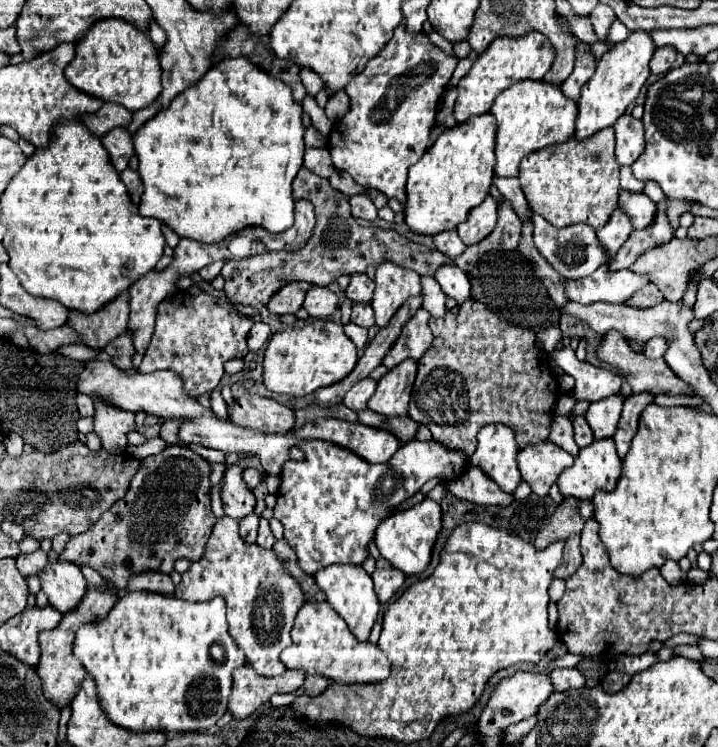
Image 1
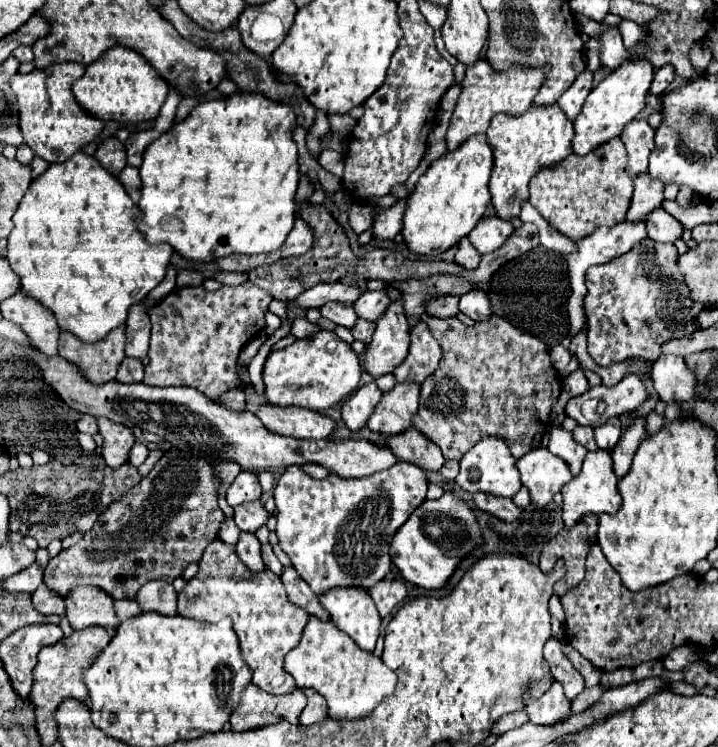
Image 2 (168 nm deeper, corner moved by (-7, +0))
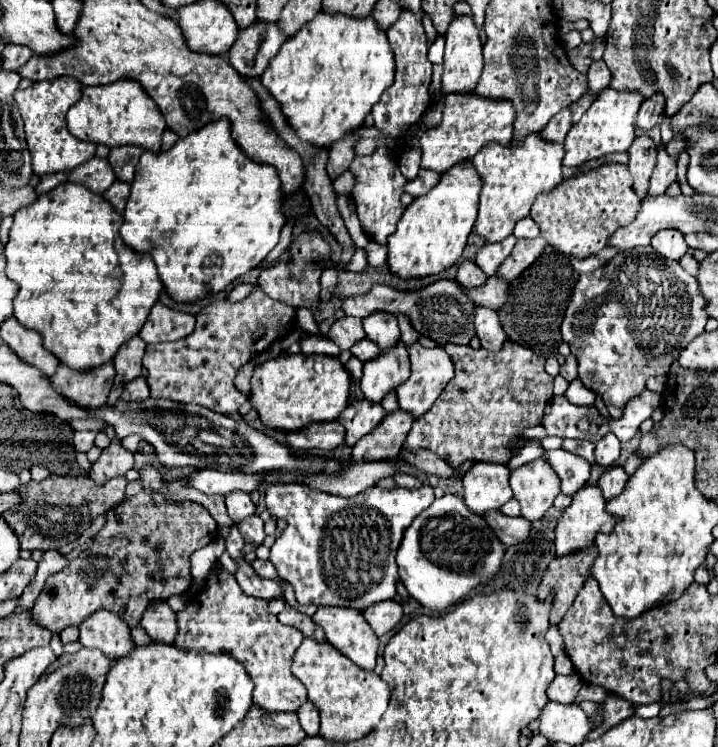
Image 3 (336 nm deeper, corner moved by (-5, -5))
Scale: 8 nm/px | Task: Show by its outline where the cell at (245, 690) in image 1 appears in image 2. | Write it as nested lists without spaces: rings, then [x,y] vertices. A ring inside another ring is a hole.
[[[254,683],[244,687],[244,695],[236,711],[230,715],[232,731],[248,731],[256,727],[264,727],[276,723],[280,717],[288,719],[290,723],[298,723],[298,715],[306,707],[304,689],[296,689],[288,695],[268,695],[260,691]]]

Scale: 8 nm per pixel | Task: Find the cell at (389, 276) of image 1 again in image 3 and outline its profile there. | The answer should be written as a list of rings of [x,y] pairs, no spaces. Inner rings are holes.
[[[400,342],[390,350],[382,350],[376,360],[364,364],[364,376],[360,380],[364,400],[380,404],[384,396],[396,390],[406,378],[410,378],[410,360],[408,348]]]

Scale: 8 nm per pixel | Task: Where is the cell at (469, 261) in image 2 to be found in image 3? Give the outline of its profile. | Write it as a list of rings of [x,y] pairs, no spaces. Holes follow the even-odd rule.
[[[462,262],[460,268],[458,268],[458,276],[456,276],[456,282],[464,288],[476,288],[476,286],[482,286],[486,284],[488,276],[474,264],[474,262]]]

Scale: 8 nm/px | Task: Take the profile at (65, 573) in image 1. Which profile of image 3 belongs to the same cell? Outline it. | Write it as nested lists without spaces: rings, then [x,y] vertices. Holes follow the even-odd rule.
[[[106,610],[94,612],[88,620],[82,622],[80,644],[104,652],[110,660],[120,660],[134,648],[130,626]]]

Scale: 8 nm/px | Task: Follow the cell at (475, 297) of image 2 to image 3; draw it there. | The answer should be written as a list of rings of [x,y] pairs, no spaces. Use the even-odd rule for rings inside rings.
[[[478,306],[474,312],[474,326],[476,326],[476,334],[482,342],[482,348],[498,350],[506,342],[506,332],[502,330],[502,326],[498,322],[496,310]]]

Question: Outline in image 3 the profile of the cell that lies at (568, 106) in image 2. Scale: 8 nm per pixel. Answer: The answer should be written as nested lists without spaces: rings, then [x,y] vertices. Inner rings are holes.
[[[566,108],[566,110],[562,110],[562,112],[558,112],[558,116],[554,116],[552,120],[550,120],[550,124],[546,124],[546,128],[542,128],[542,138],[546,140],[546,142],[558,142],[558,144],[562,144],[564,142],[564,138],[566,138],[566,134],[568,134],[568,130],[570,130],[570,110]]]

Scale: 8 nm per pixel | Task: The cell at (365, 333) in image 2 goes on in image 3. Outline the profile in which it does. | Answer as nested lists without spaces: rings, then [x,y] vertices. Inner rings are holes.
[[[364,338],[360,342],[356,342],[352,348],[350,348],[352,356],[356,356],[360,362],[366,362],[366,360],[374,360],[374,356],[380,356],[380,348],[376,344],[372,344],[372,340]]]

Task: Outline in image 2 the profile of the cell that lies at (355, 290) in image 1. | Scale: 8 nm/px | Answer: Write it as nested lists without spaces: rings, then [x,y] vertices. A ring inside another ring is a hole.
[[[384,289],[364,291],[360,295],[360,299],[356,299],[354,309],[356,309],[358,317],[362,317],[366,321],[378,321],[378,317],[384,313],[388,303],[390,303],[390,299],[388,299],[388,293]]]

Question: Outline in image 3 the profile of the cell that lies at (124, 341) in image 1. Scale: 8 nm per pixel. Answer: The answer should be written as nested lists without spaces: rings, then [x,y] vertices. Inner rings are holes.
[[[142,376],[128,382],[124,386],[124,390],[122,390],[122,400],[126,400],[126,402],[142,402],[148,396],[150,396],[150,390],[148,390],[148,384],[146,384],[146,380]]]

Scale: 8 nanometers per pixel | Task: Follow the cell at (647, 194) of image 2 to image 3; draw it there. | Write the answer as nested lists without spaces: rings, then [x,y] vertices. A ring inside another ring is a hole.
[[[658,148],[658,164],[654,168],[654,174],[650,178],[650,190],[648,196],[658,196],[664,194],[666,188],[676,182],[676,164],[678,160],[668,156],[664,148]]]

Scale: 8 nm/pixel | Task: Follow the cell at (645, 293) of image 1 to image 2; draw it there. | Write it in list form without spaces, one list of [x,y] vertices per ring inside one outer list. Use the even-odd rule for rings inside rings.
[[[642,239],[626,255],[588,269],[588,295],[584,299],[584,309],[588,317],[588,353],[590,357],[606,367],[616,361],[626,361],[632,357],[642,357],[656,361],[660,357],[660,345],[672,337],[686,337],[698,329],[696,319],[688,313],[692,299],[684,285],[684,277],[676,267],[678,249],[674,243],[656,243],[652,239]]]

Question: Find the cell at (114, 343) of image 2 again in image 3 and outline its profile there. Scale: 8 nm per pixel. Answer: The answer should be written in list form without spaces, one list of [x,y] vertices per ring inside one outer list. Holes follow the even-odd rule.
[[[112,362],[88,372],[76,372],[60,364],[50,382],[52,388],[56,388],[72,404],[86,410],[96,410],[106,406],[106,398],[112,390],[114,374],[116,372]]]

